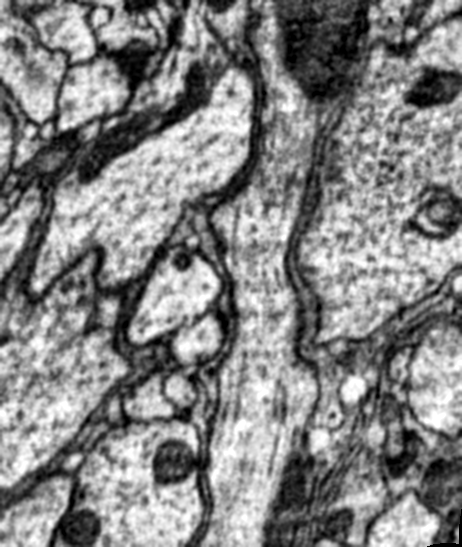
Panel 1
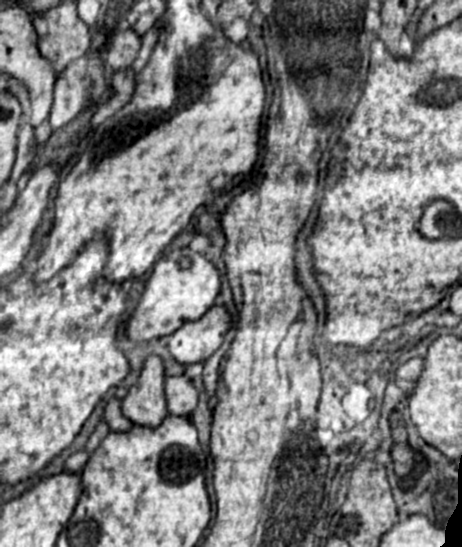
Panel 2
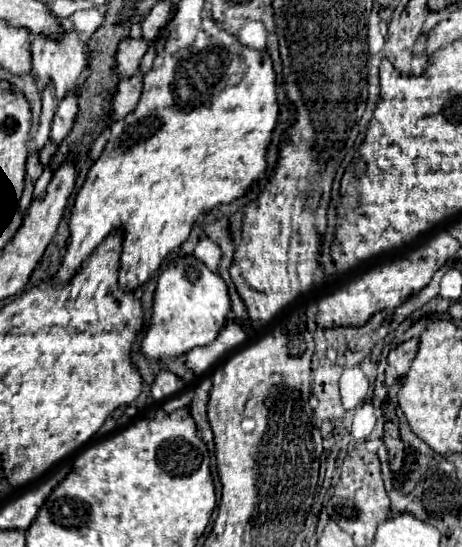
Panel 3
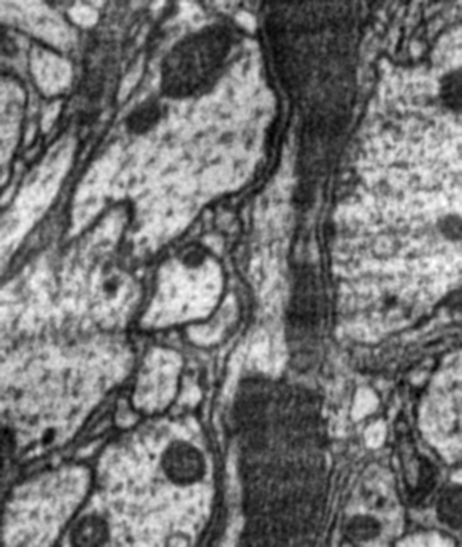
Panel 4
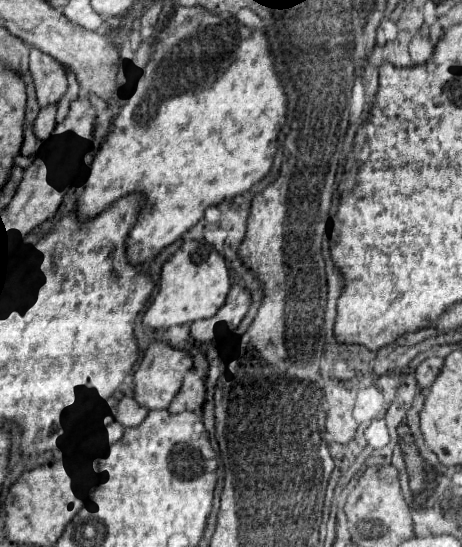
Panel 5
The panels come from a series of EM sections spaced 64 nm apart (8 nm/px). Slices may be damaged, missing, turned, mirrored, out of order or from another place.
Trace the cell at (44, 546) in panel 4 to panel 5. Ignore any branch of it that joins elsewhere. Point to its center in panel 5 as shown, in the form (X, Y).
(42, 502)

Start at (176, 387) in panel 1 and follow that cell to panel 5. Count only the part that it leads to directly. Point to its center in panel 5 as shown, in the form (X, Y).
(191, 398)

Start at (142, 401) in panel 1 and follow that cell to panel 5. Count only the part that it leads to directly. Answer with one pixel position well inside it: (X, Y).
(158, 379)

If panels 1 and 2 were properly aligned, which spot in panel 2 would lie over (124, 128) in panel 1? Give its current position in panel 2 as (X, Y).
(121, 125)

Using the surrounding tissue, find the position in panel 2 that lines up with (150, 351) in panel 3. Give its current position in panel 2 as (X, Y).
(142, 330)

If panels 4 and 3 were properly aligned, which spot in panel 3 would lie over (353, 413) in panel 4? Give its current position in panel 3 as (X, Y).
(344, 397)

